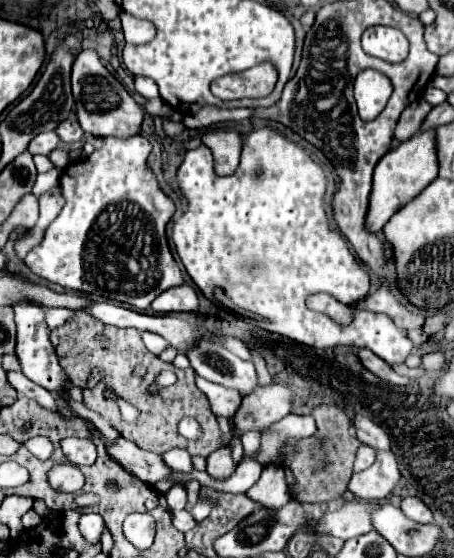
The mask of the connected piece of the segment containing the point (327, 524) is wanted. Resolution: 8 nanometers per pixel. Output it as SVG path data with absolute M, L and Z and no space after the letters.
M351 501L345 503L337 511L325 513L313 531L317 535L333 535L343 541L365 535L373 529L371 525L371 509L377 509L379 503L365 503L365 501Z

